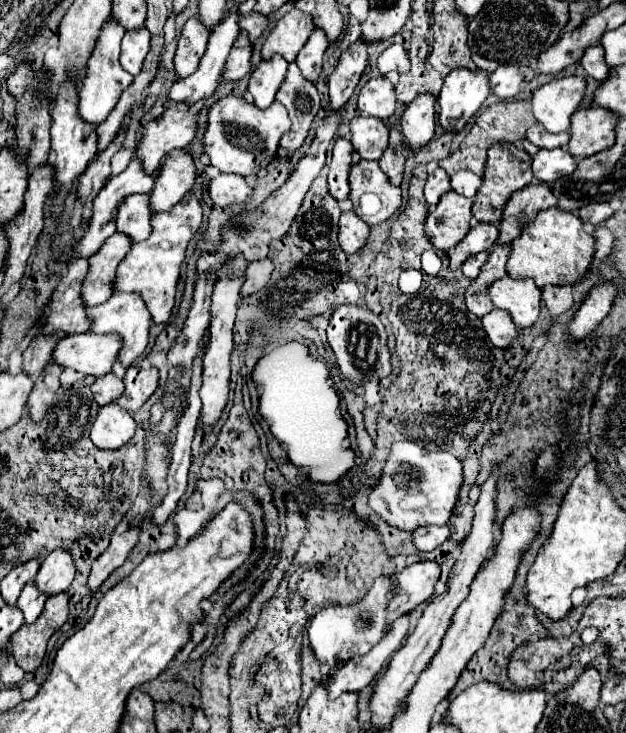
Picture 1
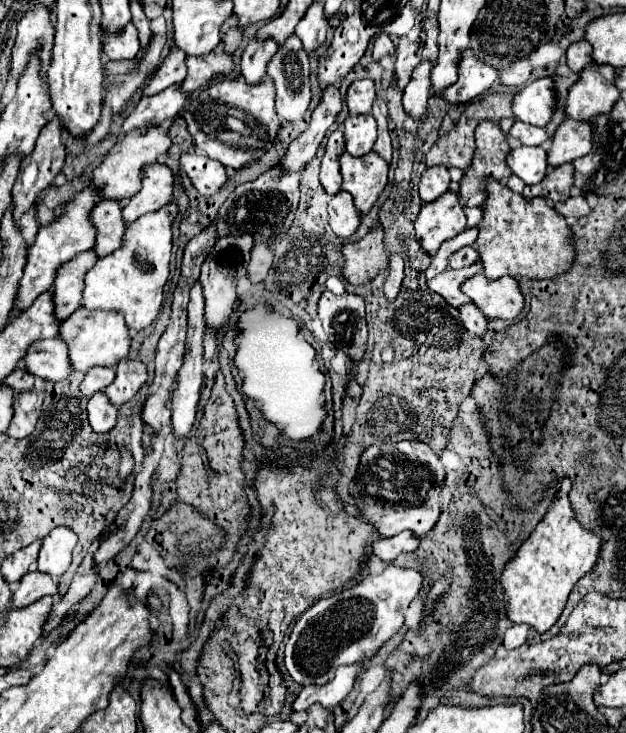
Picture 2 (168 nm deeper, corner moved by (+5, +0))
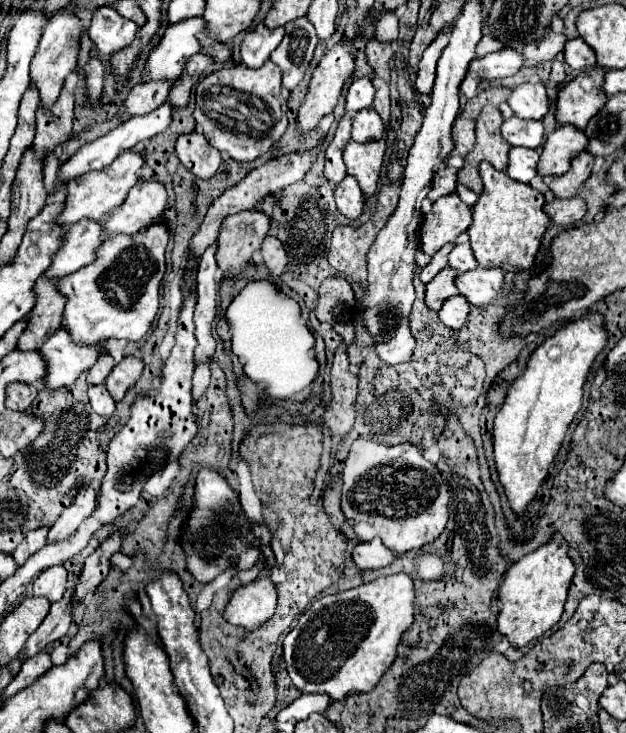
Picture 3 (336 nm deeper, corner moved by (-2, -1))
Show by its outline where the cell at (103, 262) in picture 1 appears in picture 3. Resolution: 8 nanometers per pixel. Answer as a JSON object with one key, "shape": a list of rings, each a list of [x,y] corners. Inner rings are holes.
{"shape":[[[39,278],[35,282],[35,306],[29,312],[27,328],[17,340],[17,350],[37,350],[51,332],[59,328],[59,316],[63,314],[63,296],[57,290],[59,280]]]}

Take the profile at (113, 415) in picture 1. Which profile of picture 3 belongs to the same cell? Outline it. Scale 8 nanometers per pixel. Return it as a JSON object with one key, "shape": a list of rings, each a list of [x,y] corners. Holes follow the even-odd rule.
{"shape":[[[97,384],[97,386],[89,386],[87,390],[89,394],[89,402],[93,406],[93,410],[97,414],[105,414],[105,416],[111,416],[113,410],[115,410],[115,400],[111,400],[111,394],[107,392],[105,384]]]}

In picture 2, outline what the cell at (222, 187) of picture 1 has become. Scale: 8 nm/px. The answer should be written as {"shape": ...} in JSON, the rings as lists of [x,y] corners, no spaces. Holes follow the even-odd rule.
{"shape":[[[184,153],[180,157],[180,165],[182,165],[182,171],[190,177],[192,185],[204,197],[216,195],[226,185],[226,181],[228,181],[226,169],[220,163],[204,157],[204,155]]]}

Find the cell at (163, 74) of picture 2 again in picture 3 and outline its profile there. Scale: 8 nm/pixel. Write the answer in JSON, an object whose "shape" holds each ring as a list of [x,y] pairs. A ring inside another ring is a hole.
{"shape":[[[157,80],[157,82],[145,82],[133,86],[123,102],[123,112],[119,114],[119,120],[125,122],[133,116],[143,116],[159,108],[165,102],[171,84],[173,84],[171,80]]]}

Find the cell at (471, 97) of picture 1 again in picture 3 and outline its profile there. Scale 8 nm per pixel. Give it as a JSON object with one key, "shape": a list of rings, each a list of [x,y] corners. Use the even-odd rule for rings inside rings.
{"shape":[[[503,48],[499,52],[487,54],[481,60],[471,62],[471,70],[487,80],[513,76],[521,66],[523,66],[523,54],[517,52],[515,48]]]}

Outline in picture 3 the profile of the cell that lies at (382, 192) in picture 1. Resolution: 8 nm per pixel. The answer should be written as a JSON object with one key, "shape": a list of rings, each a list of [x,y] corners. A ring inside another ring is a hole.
{"shape":[[[349,140],[343,150],[347,174],[357,178],[365,196],[373,196],[377,190],[383,154],[385,154],[385,140],[371,140],[365,144]]]}

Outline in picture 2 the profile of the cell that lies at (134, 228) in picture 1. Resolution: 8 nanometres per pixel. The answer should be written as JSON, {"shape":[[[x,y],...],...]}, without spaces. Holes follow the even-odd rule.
{"shape":[[[102,199],[92,211],[92,223],[98,229],[94,251],[100,257],[114,253],[124,243],[126,223],[122,219],[122,205],[116,199]]]}

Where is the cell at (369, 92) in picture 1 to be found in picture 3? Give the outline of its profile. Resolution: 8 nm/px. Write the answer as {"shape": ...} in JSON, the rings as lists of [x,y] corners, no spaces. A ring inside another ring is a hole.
{"shape":[[[369,78],[353,80],[353,84],[347,90],[347,106],[345,106],[347,112],[355,114],[363,108],[371,108],[373,106],[373,94],[375,94],[375,88],[373,88]]]}

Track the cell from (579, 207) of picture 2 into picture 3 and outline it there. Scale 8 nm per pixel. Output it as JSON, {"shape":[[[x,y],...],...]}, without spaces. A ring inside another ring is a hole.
{"shape":[[[573,196],[573,198],[555,198],[553,202],[549,202],[549,204],[543,206],[543,212],[549,216],[549,220],[553,224],[571,226],[571,224],[579,222],[585,216],[587,206],[585,206],[585,202],[579,196]]]}

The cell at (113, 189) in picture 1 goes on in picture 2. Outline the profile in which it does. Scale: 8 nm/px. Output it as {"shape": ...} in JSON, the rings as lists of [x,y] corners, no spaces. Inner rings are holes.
{"shape":[[[86,187],[82,193],[78,193],[66,207],[66,213],[62,217],[58,217],[52,225],[48,227],[40,227],[38,235],[36,235],[36,243],[32,245],[32,249],[28,251],[28,263],[24,267],[24,277],[20,279],[20,289],[18,289],[18,299],[16,299],[16,307],[20,311],[28,309],[32,305],[32,301],[48,291],[56,279],[58,269],[72,261],[78,253],[88,251],[94,247],[96,243],[96,227],[90,221],[90,213],[96,207],[96,203],[102,199],[102,191],[96,187]]]}

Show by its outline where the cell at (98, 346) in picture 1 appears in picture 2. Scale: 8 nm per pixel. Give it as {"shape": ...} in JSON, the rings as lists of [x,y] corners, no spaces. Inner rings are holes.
{"shape":[[[44,339],[36,347],[28,349],[26,371],[42,377],[46,381],[62,381],[74,373],[74,367],[68,359],[68,343],[64,339]]]}

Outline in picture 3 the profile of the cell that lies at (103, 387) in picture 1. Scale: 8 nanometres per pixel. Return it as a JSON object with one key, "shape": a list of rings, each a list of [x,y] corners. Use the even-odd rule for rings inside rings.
{"shape":[[[109,354],[99,356],[99,360],[97,360],[97,362],[91,366],[91,370],[89,370],[87,382],[89,382],[89,384],[103,384],[113,366],[115,366],[115,360],[113,360]]]}

